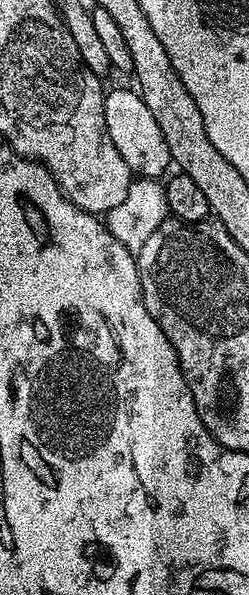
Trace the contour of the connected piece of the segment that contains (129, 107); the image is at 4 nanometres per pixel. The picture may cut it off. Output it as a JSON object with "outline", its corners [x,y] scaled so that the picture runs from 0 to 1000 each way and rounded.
{"outline":[[[538,146],[462,148],[418,160],[414,176],[422,218],[438,218],[438,232],[454,232],[470,259],[502,266],[502,279],[518,279],[546,297],[651,297],[691,281],[679,245],[663,239],[663,225],[647,225],[647,212],[631,212],[598,178],[582,178],[574,163]]]}

